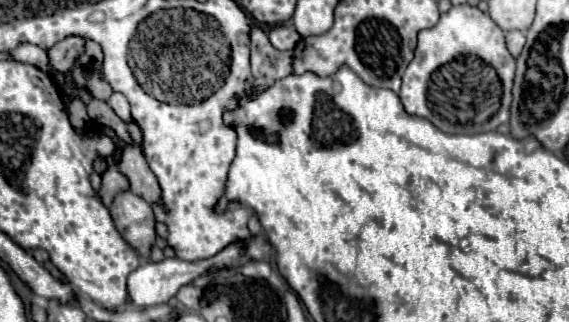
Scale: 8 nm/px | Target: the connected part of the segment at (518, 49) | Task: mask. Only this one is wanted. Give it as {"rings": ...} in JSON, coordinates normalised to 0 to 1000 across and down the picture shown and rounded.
{"rings":[[[893,96],[889,102],[889,140],[903,177],[910,177],[924,140],[924,102],[921,96]]]}

